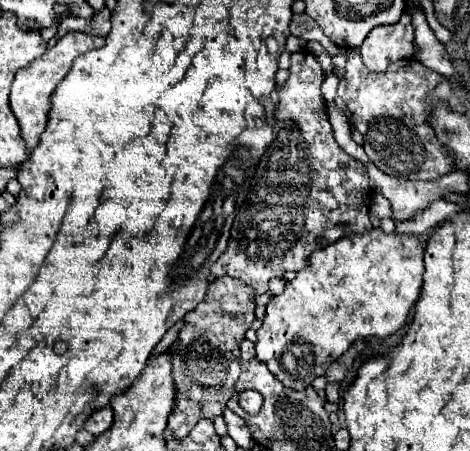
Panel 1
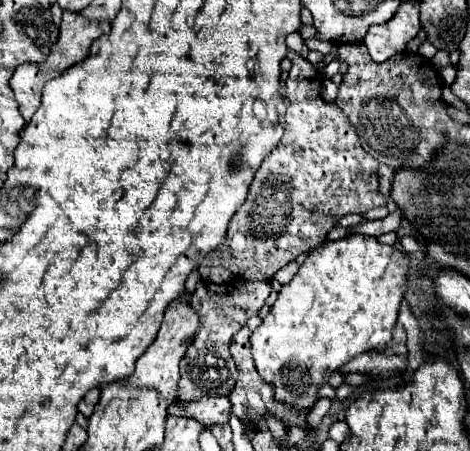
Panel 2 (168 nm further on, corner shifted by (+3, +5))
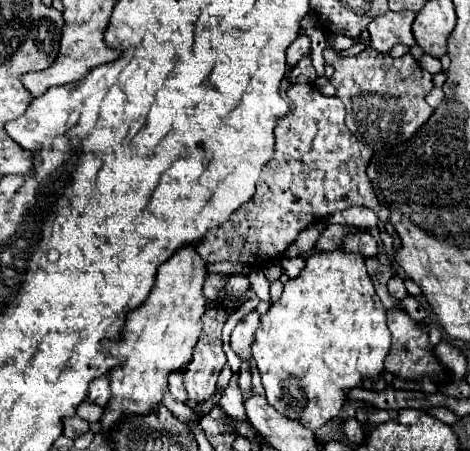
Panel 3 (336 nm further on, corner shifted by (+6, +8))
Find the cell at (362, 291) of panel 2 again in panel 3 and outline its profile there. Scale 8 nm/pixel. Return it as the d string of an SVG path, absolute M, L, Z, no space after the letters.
M332 250L312 254L306 260L302 274L286 282L280 302L272 304L262 316L262 326L256 330L250 350L256 358L268 404L284 416L298 420L306 428L318 430L340 414L342 406L348 402L350 390L362 388L364 378L376 380L384 368L390 344L386 308L374 292L364 266L364 256Z

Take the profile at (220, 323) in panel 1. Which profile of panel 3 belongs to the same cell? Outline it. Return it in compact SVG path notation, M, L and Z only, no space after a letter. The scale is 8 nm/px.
M210 302L202 320L204 320L204 328L202 328L202 334L194 346L194 356L190 360L190 364L186 366L184 370L184 386L186 386L186 392L188 392L188 398L186 398L186 406L194 410L194 404L202 404L204 400L208 400L214 392L216 392L216 386L218 386L218 374L226 362L226 354L222 350L222 338L220 338L220 332L222 332L222 326L228 318L228 312L222 304L216 304L216 302Z

